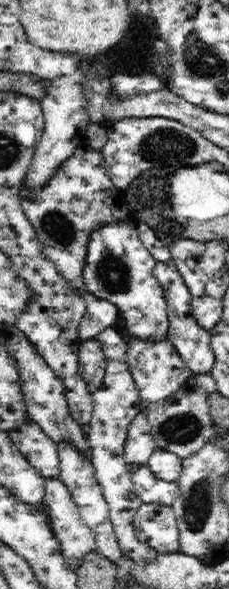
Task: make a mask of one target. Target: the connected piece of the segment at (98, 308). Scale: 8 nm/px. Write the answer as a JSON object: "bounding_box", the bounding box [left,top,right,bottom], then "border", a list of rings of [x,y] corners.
{"bounding_box":[78,297,119,339],"border":[[[90,297],[86,302],[86,312],[78,328],[79,339],[95,339],[103,330],[112,327],[119,318],[119,307],[107,300]]]}

